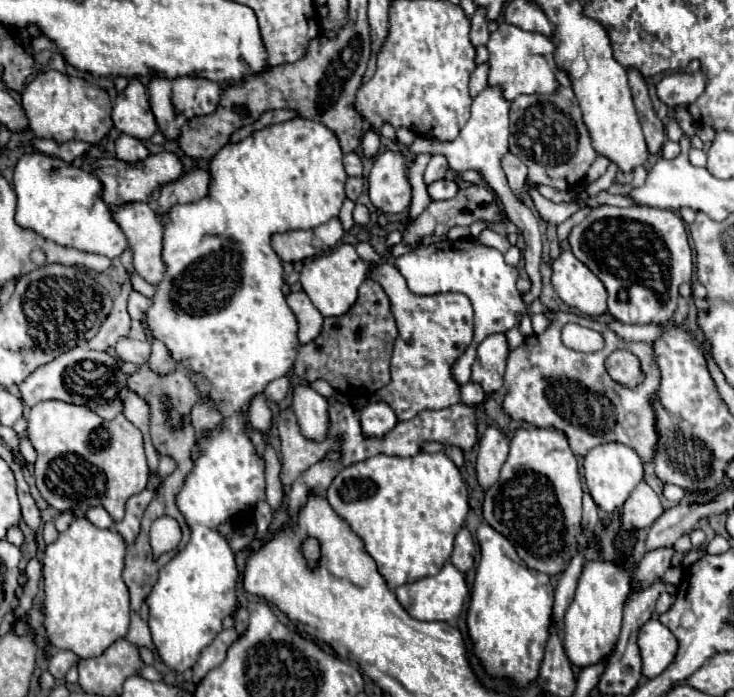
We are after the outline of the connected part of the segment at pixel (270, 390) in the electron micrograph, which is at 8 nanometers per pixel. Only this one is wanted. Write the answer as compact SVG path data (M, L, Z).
M280 377L276 381L272 381L266 391L264 391L264 397L270 401L270 403L280 403L290 391L290 381L286 377Z

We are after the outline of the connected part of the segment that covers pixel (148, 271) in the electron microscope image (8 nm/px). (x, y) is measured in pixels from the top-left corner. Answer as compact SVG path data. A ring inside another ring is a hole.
M124 203L120 207L112 207L112 219L118 223L122 233L128 239L128 247L132 251L132 263L138 275L142 275L148 283L158 285L162 281L162 275L166 271L166 265L162 263L162 225L156 219L156 213L150 209L148 203Z

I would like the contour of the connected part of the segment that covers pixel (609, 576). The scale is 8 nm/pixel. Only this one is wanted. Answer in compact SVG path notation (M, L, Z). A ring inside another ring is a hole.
M586 561L578 579L578 589L564 613L564 649L578 667L588 667L604 659L616 645L622 627L622 609L630 591L630 567L610 561Z

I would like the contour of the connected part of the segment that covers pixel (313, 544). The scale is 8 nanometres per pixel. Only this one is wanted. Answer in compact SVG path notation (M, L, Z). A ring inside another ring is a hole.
M306 537L306 539L302 541L300 549L302 549L302 555L304 555L308 567L316 567L318 561L320 561L320 543L318 543L318 539Z

